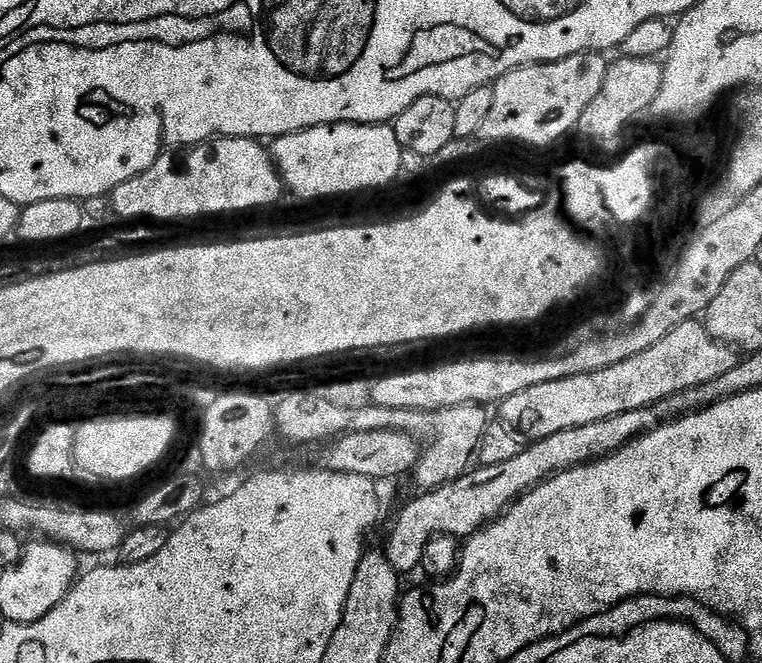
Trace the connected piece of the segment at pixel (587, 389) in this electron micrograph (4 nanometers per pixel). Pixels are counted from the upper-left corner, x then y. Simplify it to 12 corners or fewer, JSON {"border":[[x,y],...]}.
{"border":[[699,319],[597,372],[502,404],[529,441],[648,408],[734,370]]}

